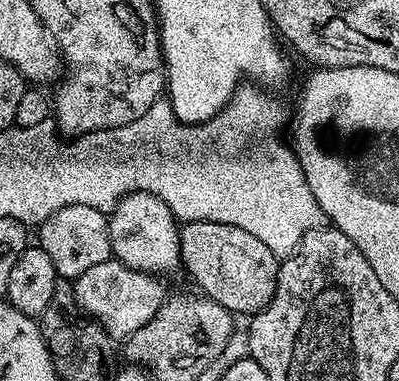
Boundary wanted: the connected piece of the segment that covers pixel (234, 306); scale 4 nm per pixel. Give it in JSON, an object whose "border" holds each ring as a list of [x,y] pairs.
{"border":[[[192,220],[184,223],[179,233],[179,254],[182,267],[186,268],[204,295],[226,309],[241,316],[252,316],[263,309],[273,299],[276,292],[276,280],[280,261],[269,246],[253,234],[246,233],[241,227],[228,223],[209,222],[208,220]]]}

